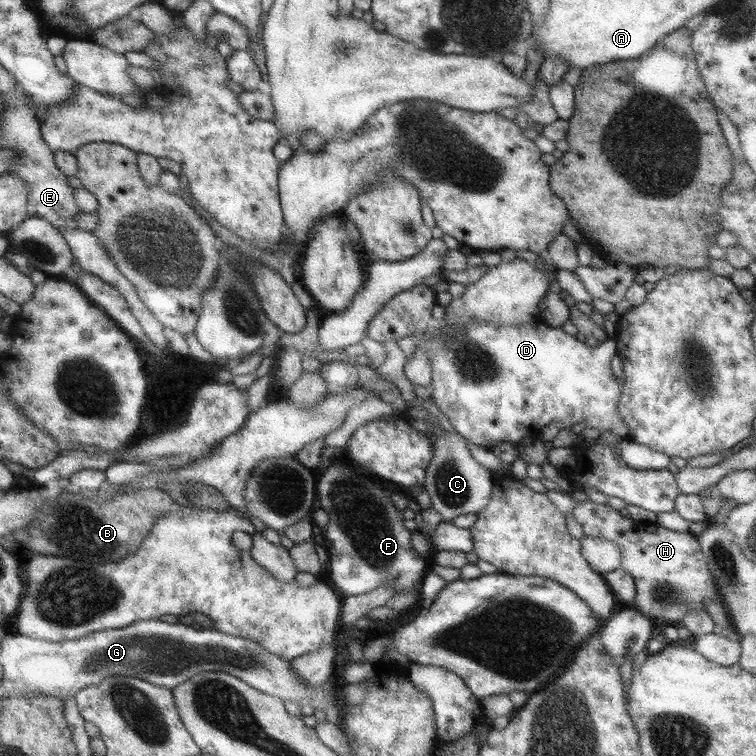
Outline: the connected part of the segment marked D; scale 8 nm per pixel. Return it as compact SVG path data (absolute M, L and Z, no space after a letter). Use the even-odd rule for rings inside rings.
M469 320L469 322L459 324L455 328L441 328L441 325L440 327L437 325L439 324L433 324L427 334L423 334L420 339L416 340L416 344L418 347L424 347L427 353L431 354L433 381L430 388L432 389L431 398L434 404L450 420L454 430L467 442L471 442L476 446L483 446L487 449L492 448L498 442L511 442L518 445L523 438L539 433L542 428L548 426L551 422L557 423L558 428L572 427L576 424L584 423L586 428L598 429L600 434L611 431L612 434L627 438L628 426L622 422L623 418L620 416L619 409L619 400L623 386L618 384L610 367L612 358L617 355L617 342L614 338L607 338L604 343L596 347L590 347L587 343L578 341L574 335L566 333L562 327L548 326L542 321L533 322L532 324L520 324L518 326L502 326L501 324L492 324L485 320Z

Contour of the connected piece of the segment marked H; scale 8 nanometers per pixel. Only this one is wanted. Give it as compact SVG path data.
M590 500L579 502L573 514L582 525L585 536L603 538L621 548L621 568L635 578L636 596L633 606L648 618L662 618L669 625L677 626L689 610L703 610L704 600L723 600L697 539L697 535L707 529L708 521L691 522L688 531L674 531L657 522L635 521L630 516L622 516L619 510L608 503L594 504Z

